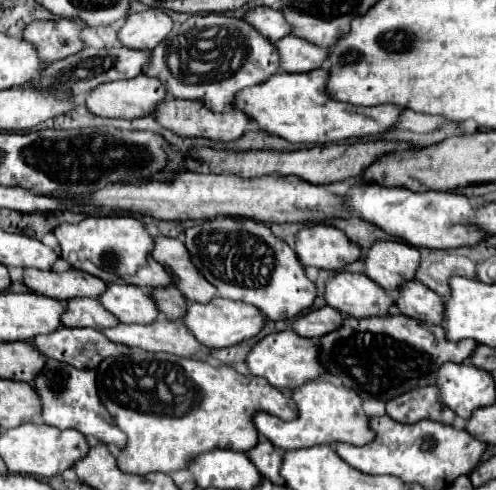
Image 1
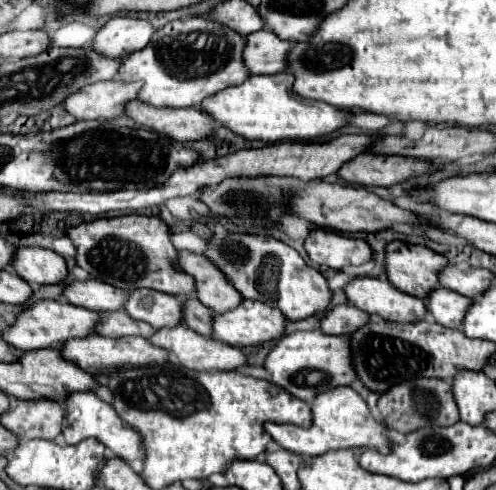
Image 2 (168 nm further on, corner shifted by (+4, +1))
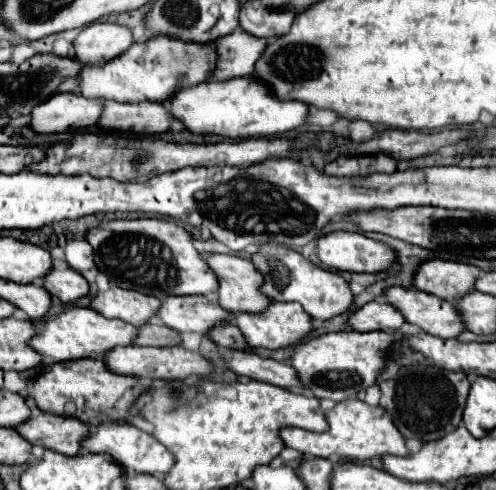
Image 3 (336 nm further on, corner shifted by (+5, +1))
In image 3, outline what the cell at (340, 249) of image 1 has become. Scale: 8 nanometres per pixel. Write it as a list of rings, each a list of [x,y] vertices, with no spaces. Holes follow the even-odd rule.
[[[336,231],[318,239],[318,255],[322,263],[336,271],[380,273],[396,263],[396,251],[362,233]]]

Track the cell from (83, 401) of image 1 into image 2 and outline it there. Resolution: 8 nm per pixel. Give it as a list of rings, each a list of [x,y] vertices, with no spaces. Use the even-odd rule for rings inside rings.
[[[75,391],[67,395],[63,401],[63,409],[65,409],[65,425],[63,425],[65,443],[73,445],[85,437],[95,437],[107,449],[111,449],[115,457],[121,457],[129,463],[135,463],[135,461],[141,463],[141,437],[137,435],[137,431],[133,431],[133,427],[121,421],[121,417],[113,411],[109,403],[99,399],[93,391]]]

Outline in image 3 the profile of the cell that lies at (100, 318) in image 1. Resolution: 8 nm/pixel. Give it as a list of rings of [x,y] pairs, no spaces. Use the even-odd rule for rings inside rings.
[[[146,323],[138,337],[136,337],[138,345],[154,345],[154,347],[174,347],[182,343],[182,335],[162,323]]]

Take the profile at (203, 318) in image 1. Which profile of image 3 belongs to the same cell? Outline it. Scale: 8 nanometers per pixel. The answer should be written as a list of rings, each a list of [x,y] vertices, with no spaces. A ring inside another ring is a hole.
[[[270,303],[270,307],[262,313],[240,313],[240,315],[236,315],[236,325],[244,333],[248,345],[254,349],[290,347],[314,331],[312,317],[306,315],[306,311],[300,307],[300,303]]]

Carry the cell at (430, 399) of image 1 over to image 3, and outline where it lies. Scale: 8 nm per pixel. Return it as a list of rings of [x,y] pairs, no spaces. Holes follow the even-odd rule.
[[[416,365],[400,369],[398,377],[382,381],[380,389],[380,405],[390,413],[394,425],[402,431],[402,435],[428,443],[442,439],[460,425],[462,411],[466,407],[466,397],[470,391],[470,381],[464,373],[458,371]]]

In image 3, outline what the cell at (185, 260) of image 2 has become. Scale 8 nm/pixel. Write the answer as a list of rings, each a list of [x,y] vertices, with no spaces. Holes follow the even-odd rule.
[[[204,253],[204,259],[220,279],[218,301],[224,309],[232,313],[258,313],[270,305],[268,295],[260,291],[264,275],[252,265],[250,259],[218,253]]]

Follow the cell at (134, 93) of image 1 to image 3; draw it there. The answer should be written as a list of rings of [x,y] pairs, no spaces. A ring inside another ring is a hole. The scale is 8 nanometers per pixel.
[[[80,93],[52,95],[52,99],[34,107],[28,127],[38,135],[68,133],[96,125],[100,111],[96,99],[84,99]]]

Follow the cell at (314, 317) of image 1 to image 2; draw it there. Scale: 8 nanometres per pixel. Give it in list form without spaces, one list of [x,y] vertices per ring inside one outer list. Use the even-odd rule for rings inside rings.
[[[337,305],[321,317],[319,331],[327,335],[349,335],[349,331],[357,329],[361,323],[365,323],[365,319],[369,317],[363,315],[363,311],[357,311],[353,305]]]

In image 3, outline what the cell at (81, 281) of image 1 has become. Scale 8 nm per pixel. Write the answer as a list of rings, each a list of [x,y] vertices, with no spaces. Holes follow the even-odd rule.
[[[118,287],[98,293],[92,301],[92,309],[100,311],[102,315],[110,319],[122,319],[136,327],[142,327],[144,323],[152,321],[160,305],[162,301],[158,297],[150,297],[138,291],[126,291]]]

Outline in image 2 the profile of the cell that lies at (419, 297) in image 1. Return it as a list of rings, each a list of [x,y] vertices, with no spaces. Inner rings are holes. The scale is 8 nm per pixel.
[[[443,287],[433,289],[427,299],[425,299],[425,307],[427,313],[431,315],[431,319],[443,327],[451,327],[451,329],[459,329],[461,327],[461,319],[465,315],[465,307],[469,307],[471,299],[445,291]]]

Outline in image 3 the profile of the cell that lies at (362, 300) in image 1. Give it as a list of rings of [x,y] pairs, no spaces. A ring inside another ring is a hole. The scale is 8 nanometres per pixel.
[[[390,287],[386,291],[386,301],[396,305],[408,323],[422,327],[434,337],[452,339],[466,331],[456,305],[436,295],[428,295],[418,289]]]

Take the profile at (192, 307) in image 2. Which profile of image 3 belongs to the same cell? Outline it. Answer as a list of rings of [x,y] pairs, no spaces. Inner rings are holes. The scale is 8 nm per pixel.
[[[232,323],[220,325],[216,329],[210,331],[208,335],[220,349],[238,349],[238,351],[248,351],[250,345],[244,341],[244,335],[240,333],[240,329]]]

